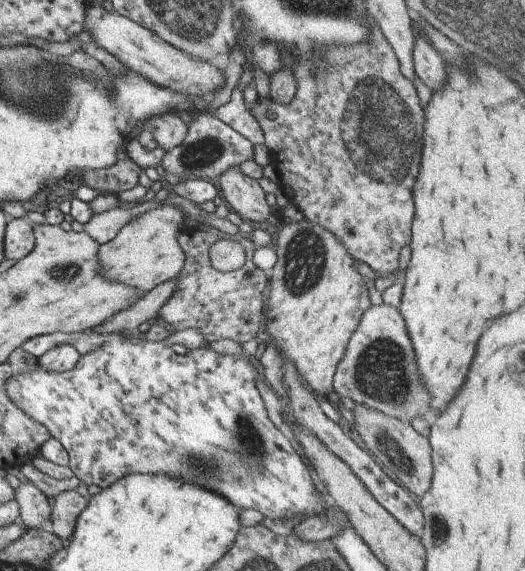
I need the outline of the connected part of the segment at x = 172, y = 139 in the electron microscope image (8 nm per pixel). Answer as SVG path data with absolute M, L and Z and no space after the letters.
M164 112L148 121L143 129L150 131L157 146L163 148L166 153L176 147L187 134L187 120L180 113Z

